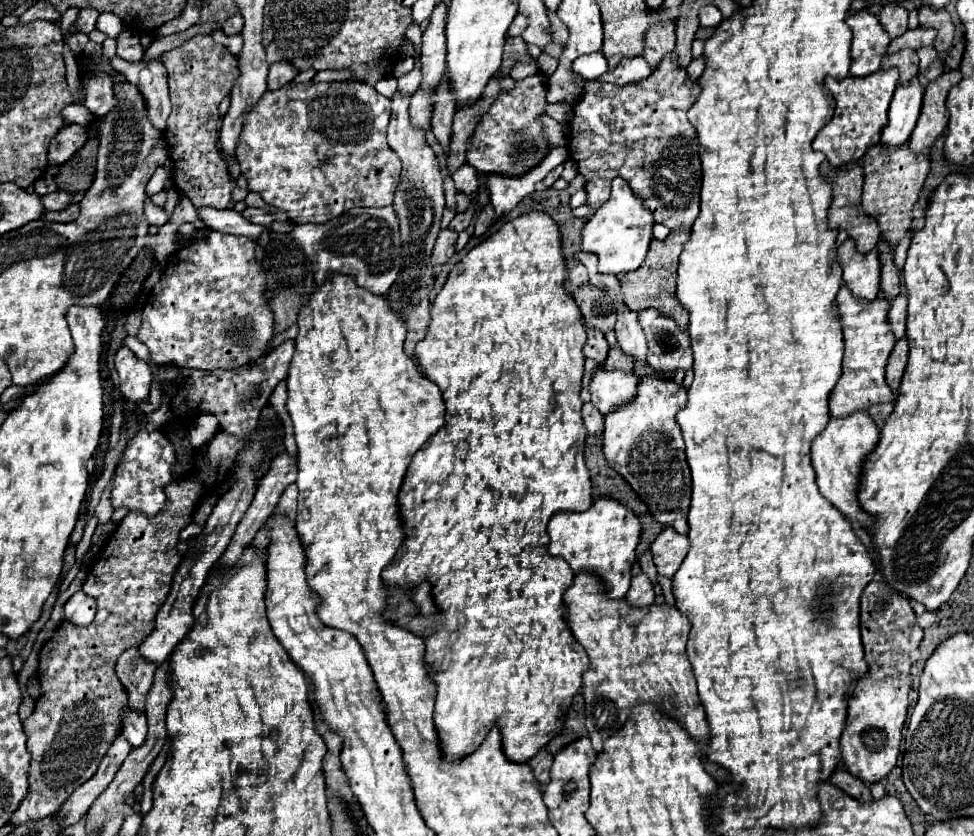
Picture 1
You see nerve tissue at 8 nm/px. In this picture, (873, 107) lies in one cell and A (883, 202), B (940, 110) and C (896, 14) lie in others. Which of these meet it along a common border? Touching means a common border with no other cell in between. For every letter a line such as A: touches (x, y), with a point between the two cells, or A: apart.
A: touches (867, 150)
B: apart
C: apart

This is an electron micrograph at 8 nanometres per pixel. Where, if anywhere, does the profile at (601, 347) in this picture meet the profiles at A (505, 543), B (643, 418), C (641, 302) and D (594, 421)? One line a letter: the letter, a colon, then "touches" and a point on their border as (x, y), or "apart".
A: touches (584, 344)
B: apart
C: apart
D: apart

